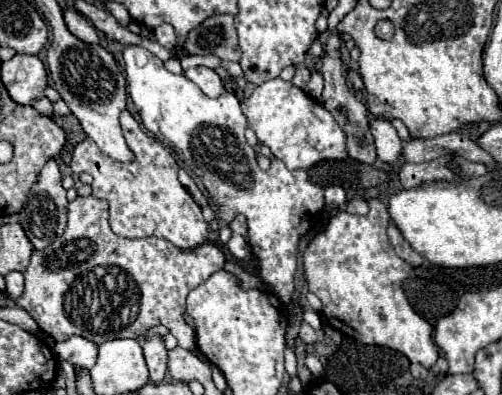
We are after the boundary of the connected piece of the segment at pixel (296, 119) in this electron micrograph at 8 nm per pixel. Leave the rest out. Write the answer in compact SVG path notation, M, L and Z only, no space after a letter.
M277 77L257 85L253 95L243 101L243 113L257 139L289 169L311 169L315 163L325 159L343 161L349 157L347 135L333 115L289 81Z

